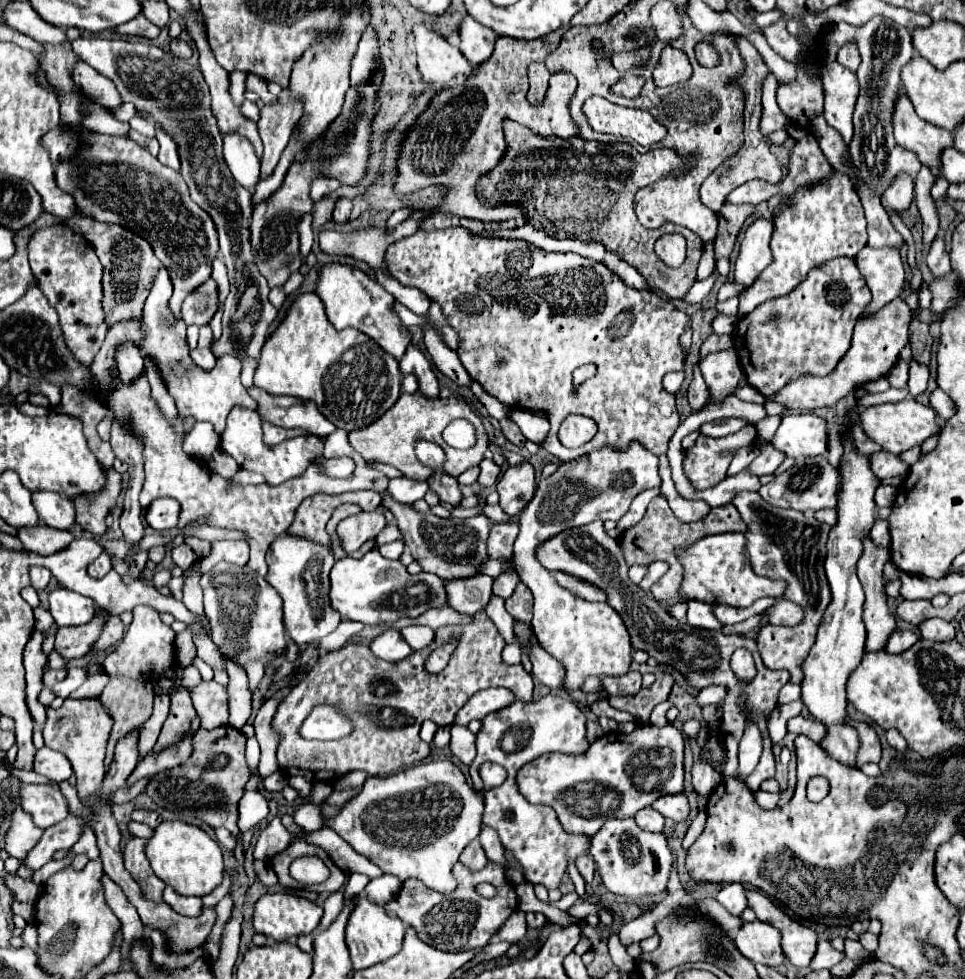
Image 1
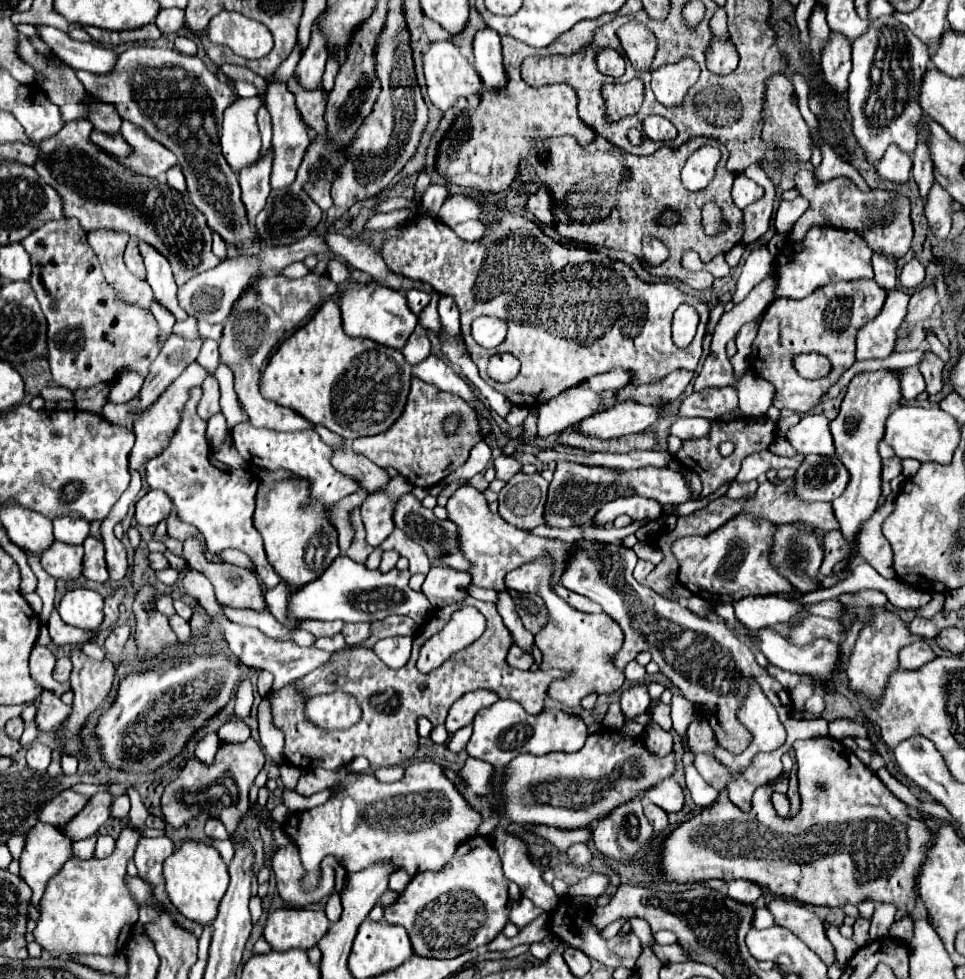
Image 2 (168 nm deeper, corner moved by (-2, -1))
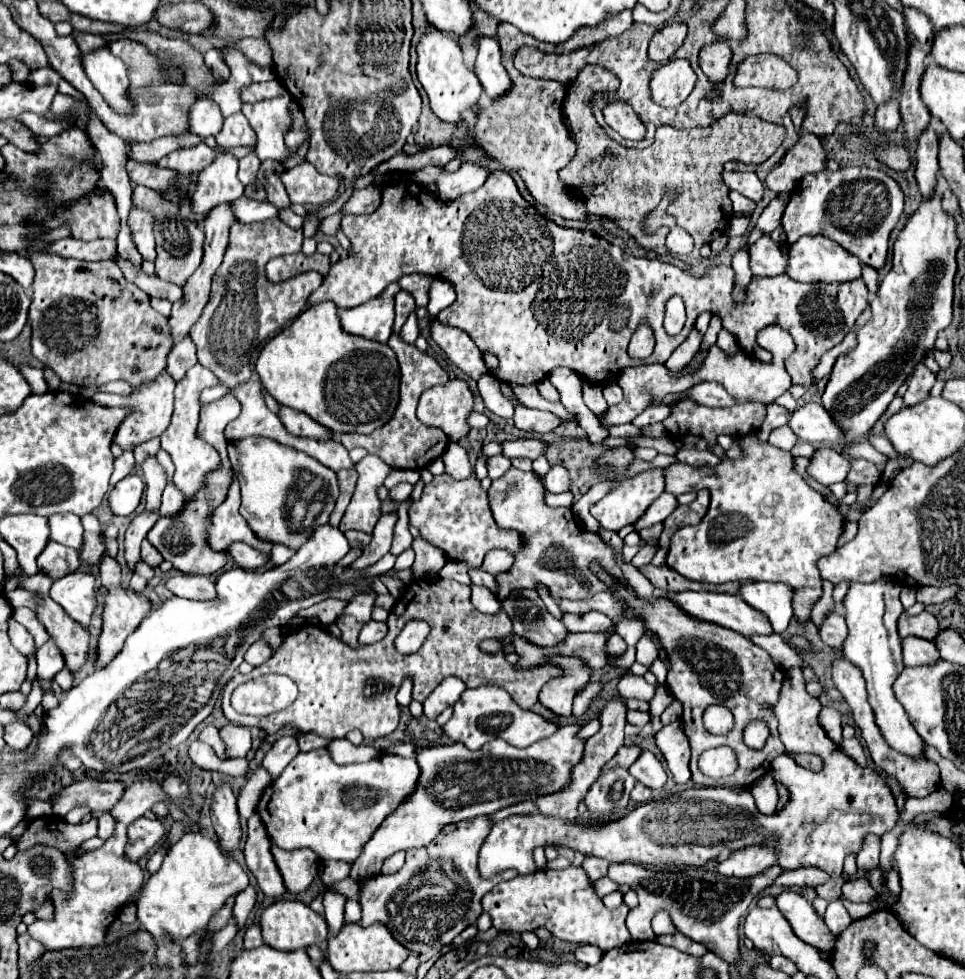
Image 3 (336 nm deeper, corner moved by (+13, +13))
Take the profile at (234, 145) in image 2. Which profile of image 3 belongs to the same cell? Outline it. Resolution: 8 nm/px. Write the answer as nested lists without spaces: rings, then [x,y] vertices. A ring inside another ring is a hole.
[[[196,101],[196,105],[192,105],[192,109],[188,111],[190,133],[200,135],[202,139],[206,139],[208,135],[218,135],[222,123],[224,119],[220,115],[220,107],[214,101]]]

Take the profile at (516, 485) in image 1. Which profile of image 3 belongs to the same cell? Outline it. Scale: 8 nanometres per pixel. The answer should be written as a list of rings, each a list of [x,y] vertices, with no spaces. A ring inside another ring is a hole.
[[[510,469],[502,479],[492,481],[488,489],[490,509],[500,529],[516,529],[524,537],[524,549],[514,553],[514,565],[508,573],[496,575],[498,601],[508,599],[514,591],[536,589],[538,585],[548,587],[552,599],[588,599],[602,591],[612,591],[604,581],[596,577],[590,563],[598,563],[614,581],[628,587],[628,581],[614,559],[614,551],[602,543],[602,539],[586,531],[574,517],[572,507],[548,507],[544,503],[544,491],[540,477],[530,471]]]

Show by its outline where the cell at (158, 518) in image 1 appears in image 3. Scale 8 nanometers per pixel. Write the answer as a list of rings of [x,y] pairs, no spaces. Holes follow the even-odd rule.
[[[128,475],[122,481],[118,481],[114,485],[114,489],[108,495],[108,505],[110,511],[114,515],[130,515],[136,511],[136,507],[140,505],[142,499],[142,491],[144,491],[144,483],[138,475]]]

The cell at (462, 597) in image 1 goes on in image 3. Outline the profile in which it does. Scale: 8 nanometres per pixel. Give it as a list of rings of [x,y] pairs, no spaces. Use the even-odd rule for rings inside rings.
[[[416,537],[412,541],[412,549],[416,553],[416,561],[412,565],[416,579],[424,577],[424,573],[430,573],[430,571],[438,573],[446,565],[446,561],[448,561],[444,557],[444,553],[440,553],[440,549],[434,549],[434,545],[424,541],[422,537]]]

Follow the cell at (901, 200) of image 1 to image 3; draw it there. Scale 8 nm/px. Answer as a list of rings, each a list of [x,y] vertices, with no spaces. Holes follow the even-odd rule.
[[[890,97],[884,105],[876,111],[876,127],[878,129],[896,129],[900,125],[900,111],[898,111],[898,97]]]

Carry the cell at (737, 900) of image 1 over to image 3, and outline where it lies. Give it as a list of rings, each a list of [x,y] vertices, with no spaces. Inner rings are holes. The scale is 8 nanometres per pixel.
[[[752,845],[734,851],[728,859],[718,863],[718,873],[726,877],[750,877],[766,871],[778,861],[778,851],[772,845]]]

